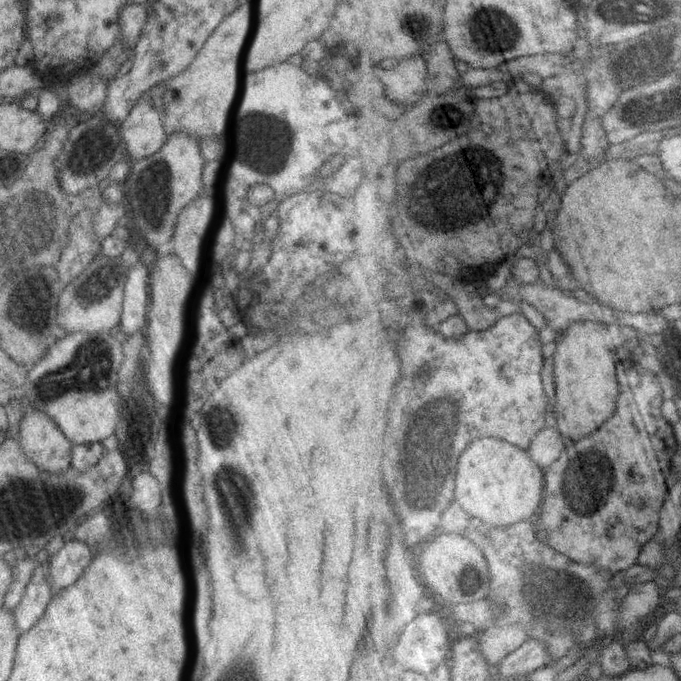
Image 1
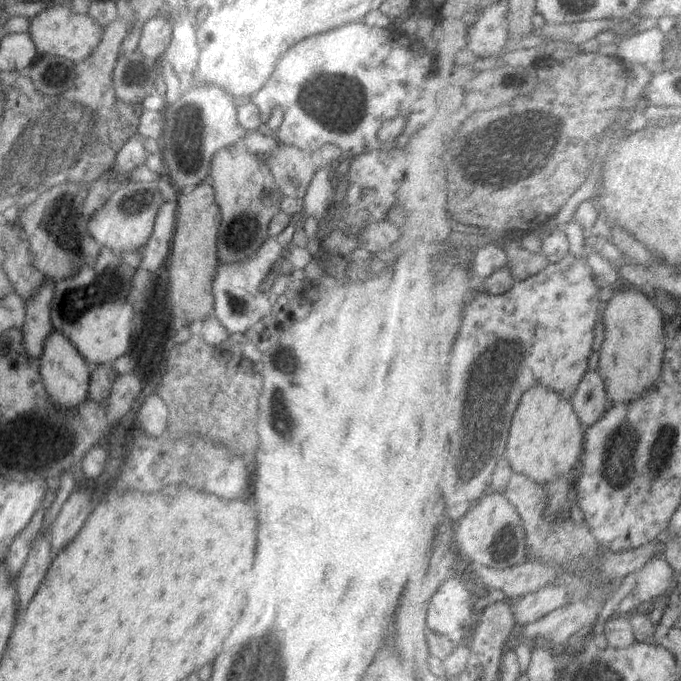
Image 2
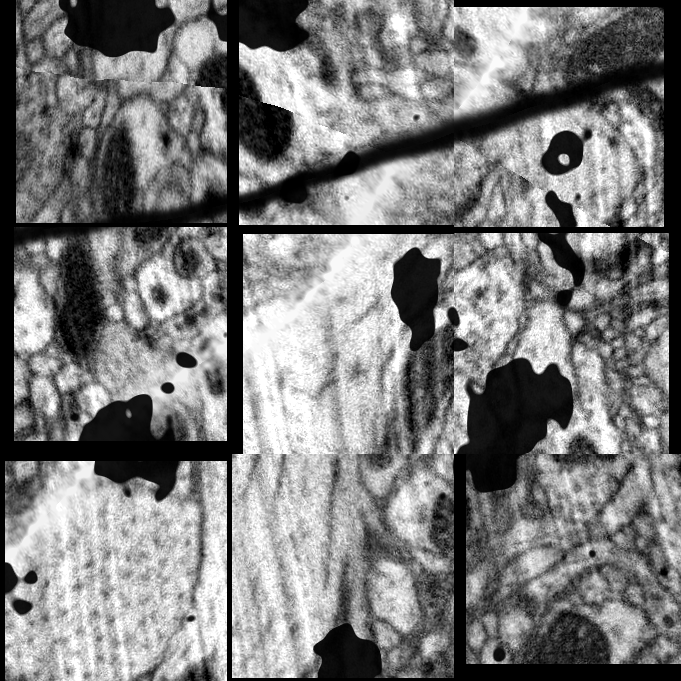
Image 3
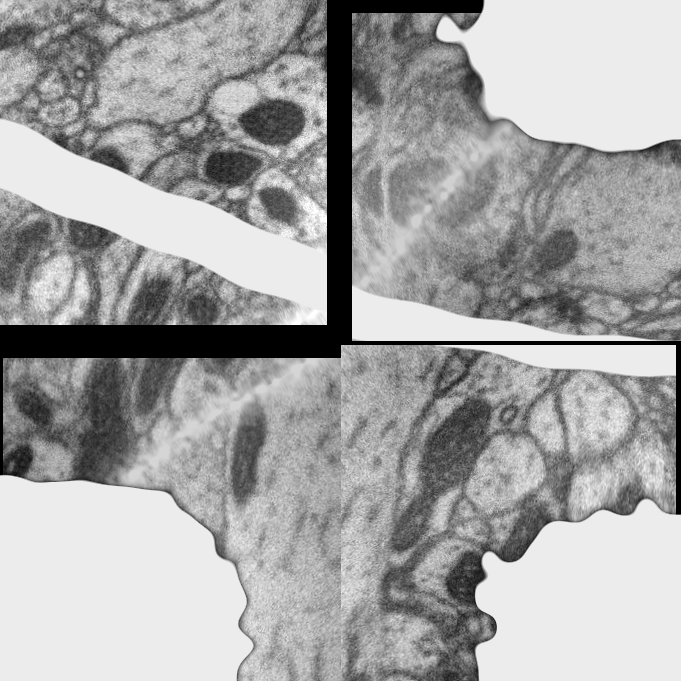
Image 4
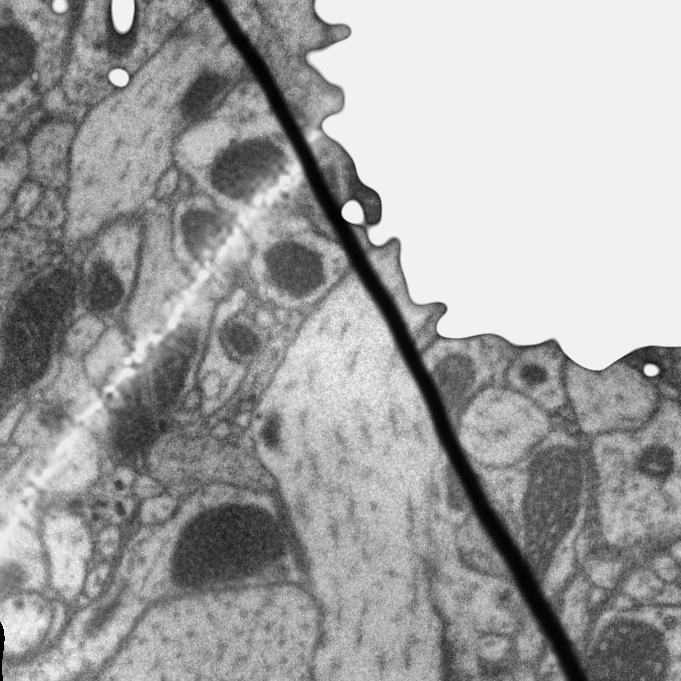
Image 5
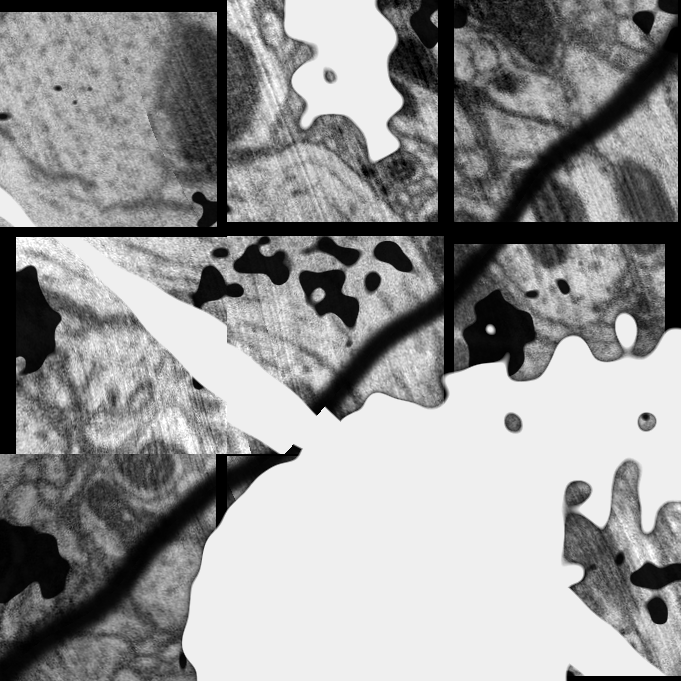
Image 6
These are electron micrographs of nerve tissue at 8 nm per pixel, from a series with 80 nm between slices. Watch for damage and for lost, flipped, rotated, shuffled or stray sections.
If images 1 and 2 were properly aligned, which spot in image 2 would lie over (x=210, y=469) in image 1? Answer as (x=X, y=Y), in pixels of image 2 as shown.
(x=269, y=411)

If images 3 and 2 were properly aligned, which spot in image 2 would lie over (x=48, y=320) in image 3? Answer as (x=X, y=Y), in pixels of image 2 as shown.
(x=119, y=330)

